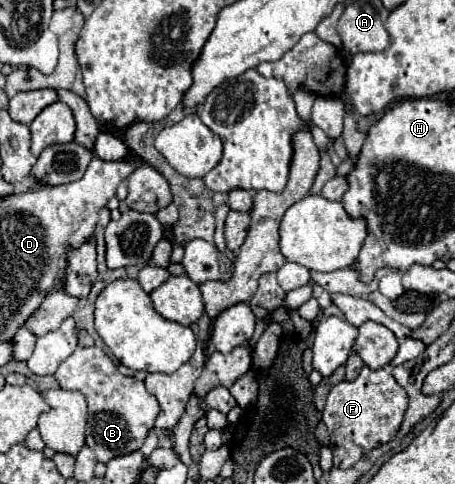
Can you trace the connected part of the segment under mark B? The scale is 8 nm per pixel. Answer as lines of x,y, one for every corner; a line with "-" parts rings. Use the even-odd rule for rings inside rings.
77,348
55,372
59,386
65,390
77,390
87,398
89,418
87,418
87,438
85,444
95,452
99,462
109,462
111,458
131,454
143,446
149,430
153,430
155,418
159,414
159,404
153,394
147,392
141,380
123,376
109,356
93,348

